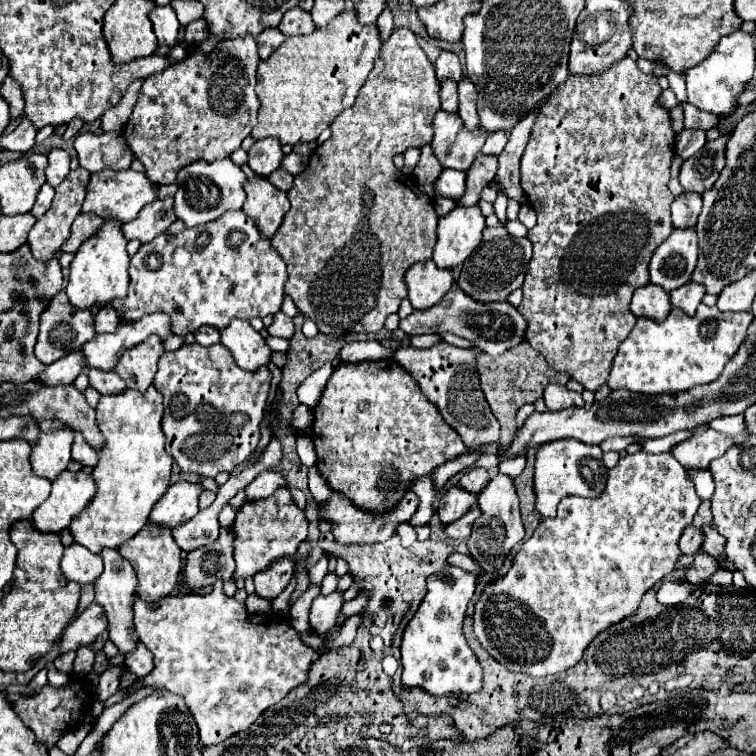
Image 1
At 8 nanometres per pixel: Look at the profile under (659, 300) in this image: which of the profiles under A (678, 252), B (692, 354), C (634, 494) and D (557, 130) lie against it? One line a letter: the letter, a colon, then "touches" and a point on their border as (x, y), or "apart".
A: touches (659, 287)
B: touches (655, 320)
C: apart
D: touches (631, 298)

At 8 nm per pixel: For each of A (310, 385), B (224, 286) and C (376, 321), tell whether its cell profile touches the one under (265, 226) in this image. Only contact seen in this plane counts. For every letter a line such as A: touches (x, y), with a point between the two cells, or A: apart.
A: apart
B: touches (255, 224)
C: touches (284, 215)

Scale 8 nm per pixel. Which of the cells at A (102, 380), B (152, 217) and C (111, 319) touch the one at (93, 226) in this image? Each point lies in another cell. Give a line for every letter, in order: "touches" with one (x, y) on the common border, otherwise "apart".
A: apart
B: apart
C: apart

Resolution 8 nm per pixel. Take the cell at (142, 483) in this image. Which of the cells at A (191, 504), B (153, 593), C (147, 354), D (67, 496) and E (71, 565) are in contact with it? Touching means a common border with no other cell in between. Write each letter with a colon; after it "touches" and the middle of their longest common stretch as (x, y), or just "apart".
A: touches (155, 503)
B: touches (133, 536)
C: touches (139, 390)
D: touches (90, 501)
E: touches (87, 548)

